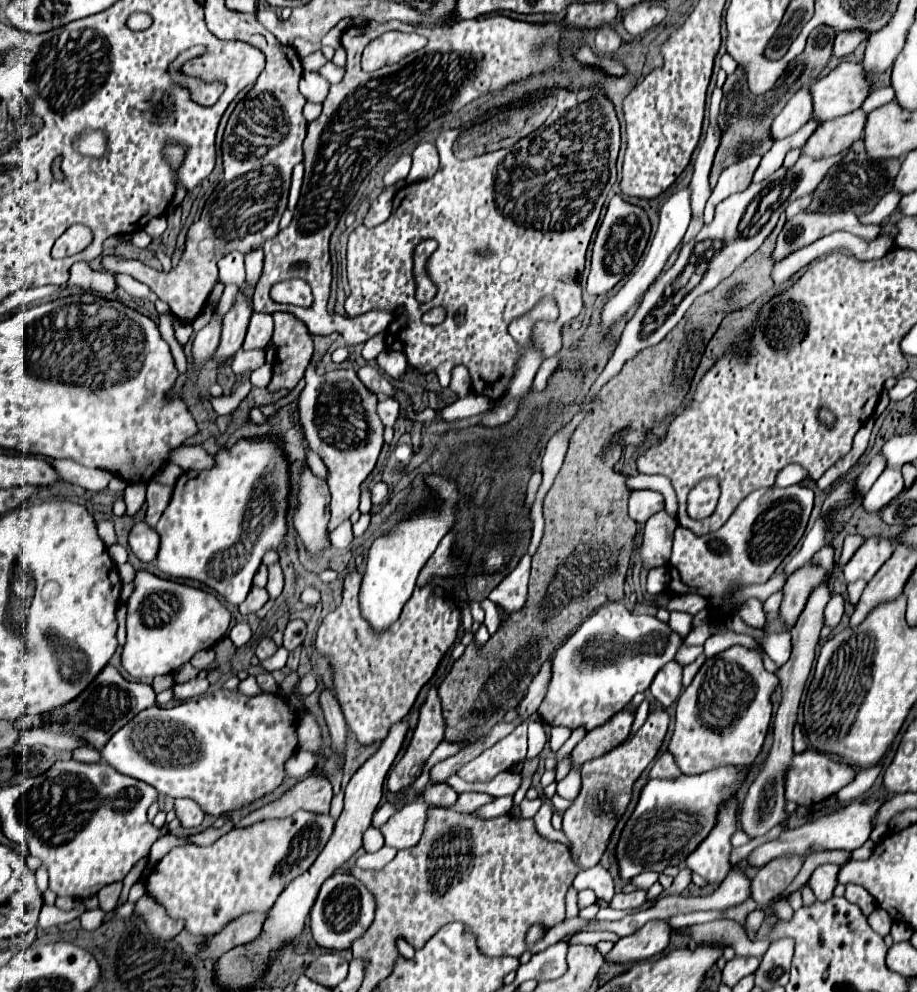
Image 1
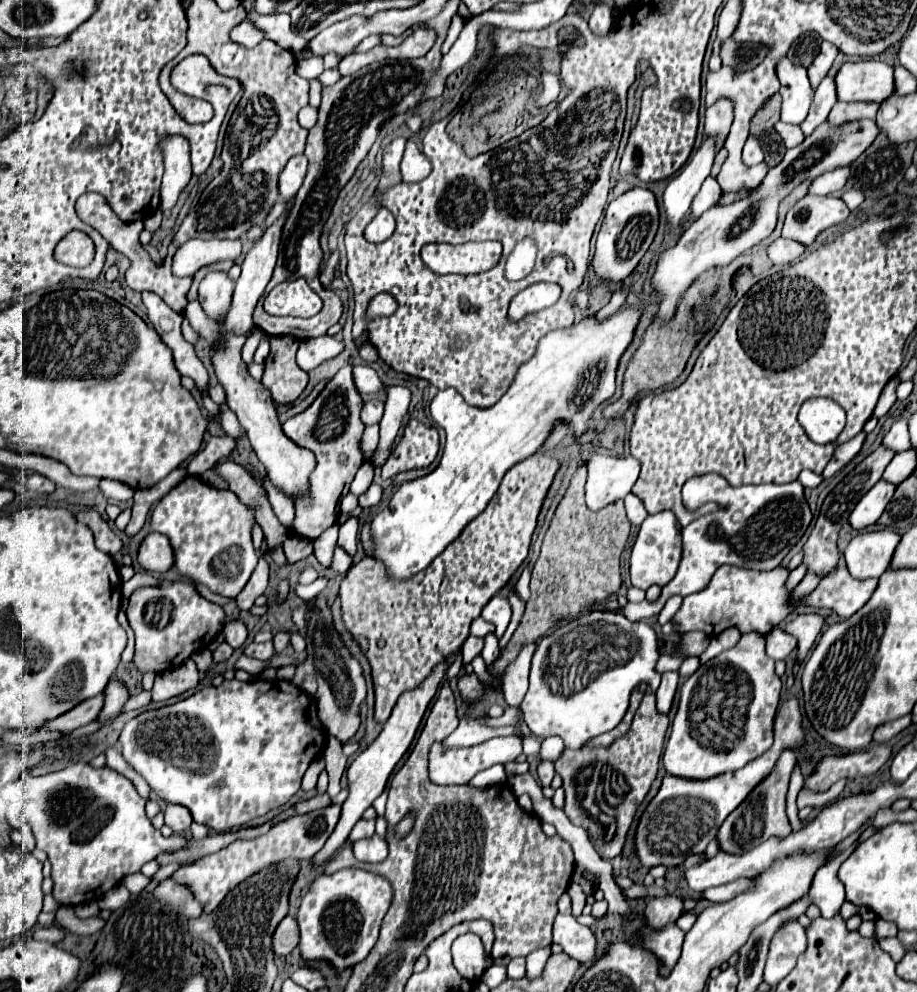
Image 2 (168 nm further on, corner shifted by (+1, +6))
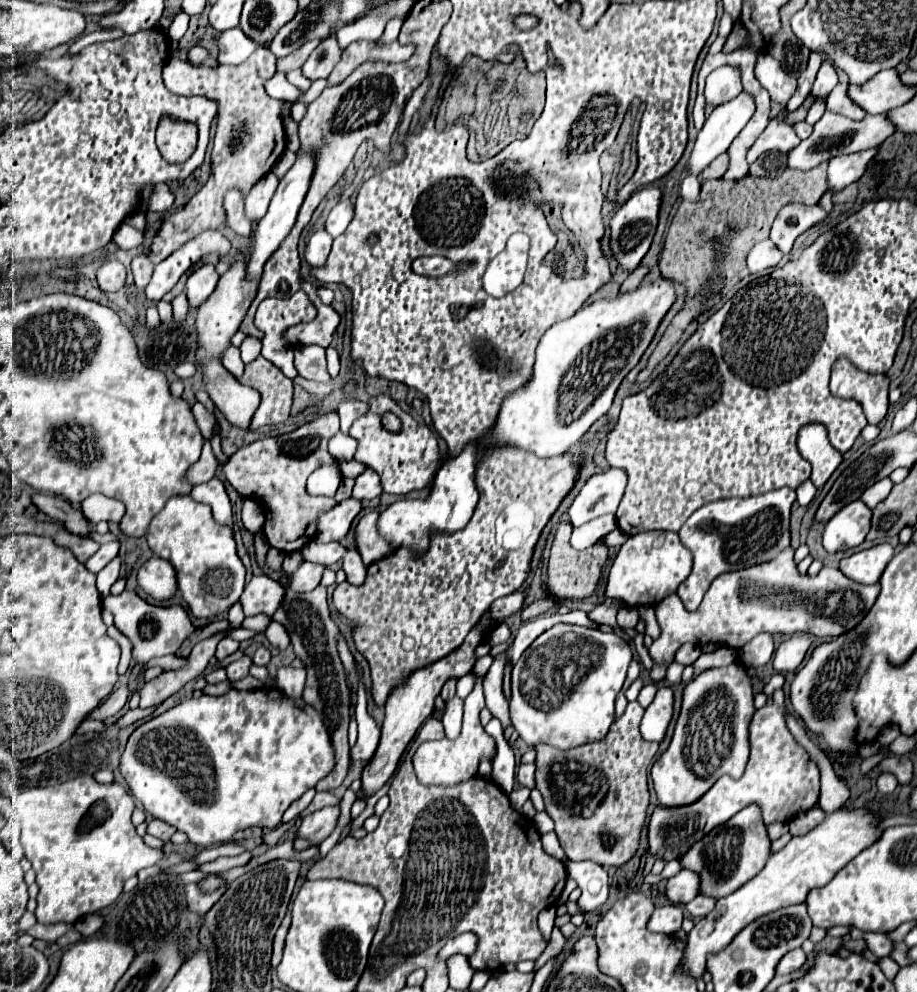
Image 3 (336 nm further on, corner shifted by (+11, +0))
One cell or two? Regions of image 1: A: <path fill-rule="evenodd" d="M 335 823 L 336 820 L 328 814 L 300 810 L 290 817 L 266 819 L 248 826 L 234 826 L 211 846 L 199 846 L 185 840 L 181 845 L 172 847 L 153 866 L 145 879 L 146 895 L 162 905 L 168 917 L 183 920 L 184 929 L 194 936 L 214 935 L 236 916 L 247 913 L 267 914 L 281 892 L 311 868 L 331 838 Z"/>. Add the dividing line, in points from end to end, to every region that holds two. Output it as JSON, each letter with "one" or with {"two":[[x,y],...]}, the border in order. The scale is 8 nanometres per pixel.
{"A":"one"}

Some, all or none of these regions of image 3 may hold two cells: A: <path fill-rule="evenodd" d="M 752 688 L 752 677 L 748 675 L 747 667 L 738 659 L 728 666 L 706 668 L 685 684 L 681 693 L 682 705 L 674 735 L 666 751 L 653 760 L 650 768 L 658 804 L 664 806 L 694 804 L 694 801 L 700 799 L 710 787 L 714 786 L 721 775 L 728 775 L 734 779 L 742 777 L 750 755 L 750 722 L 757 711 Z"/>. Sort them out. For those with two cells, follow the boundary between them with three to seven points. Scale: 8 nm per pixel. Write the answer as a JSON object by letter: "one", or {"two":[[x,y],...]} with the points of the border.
{"A":"one"}

